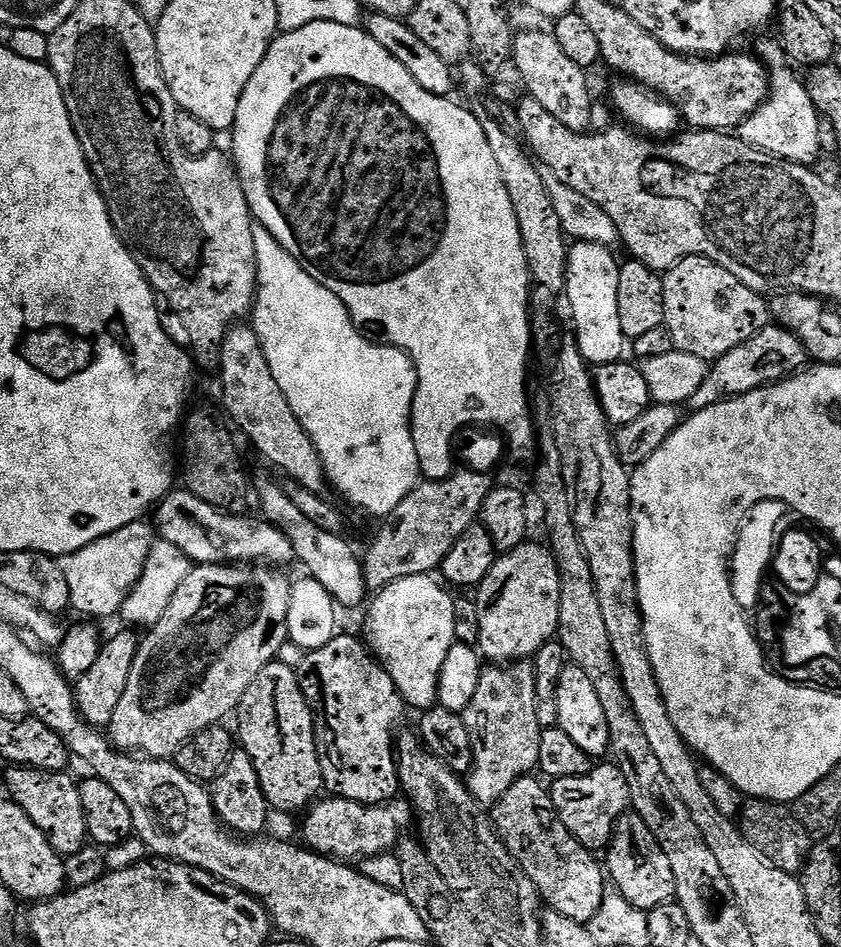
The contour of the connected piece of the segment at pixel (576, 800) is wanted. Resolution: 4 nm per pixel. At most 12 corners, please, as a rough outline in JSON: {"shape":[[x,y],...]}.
{"shape":[[615,763],[552,780],[560,821],[593,850],[607,849],[629,811]]}

